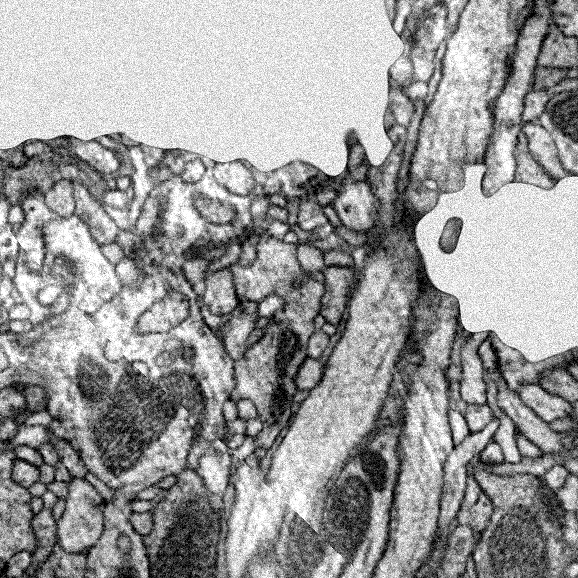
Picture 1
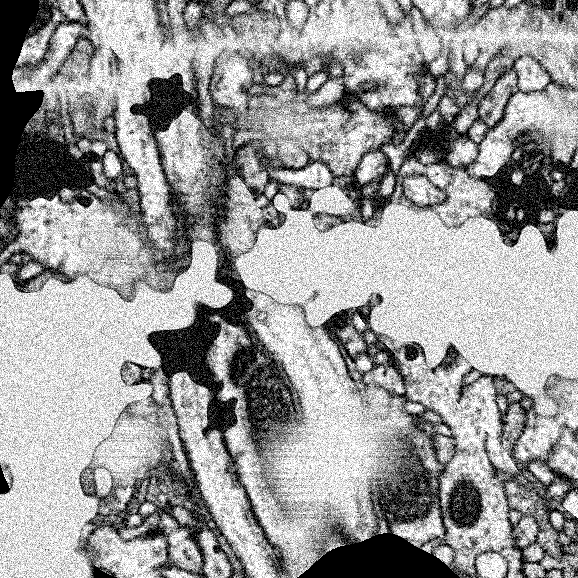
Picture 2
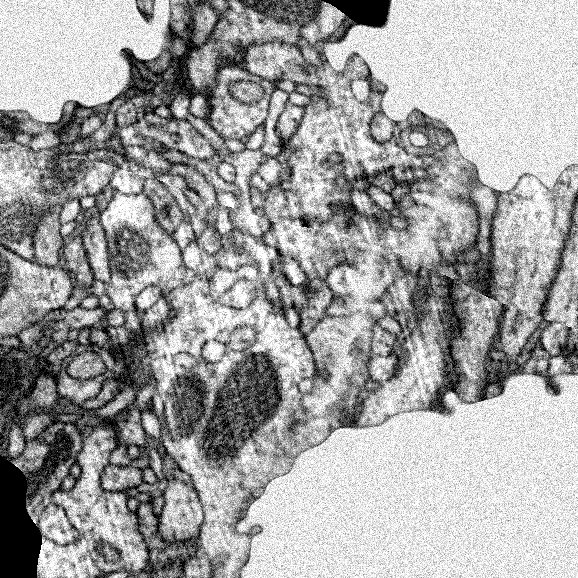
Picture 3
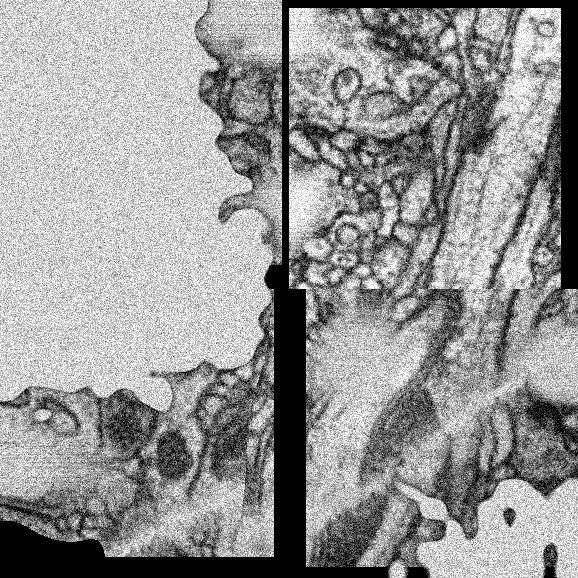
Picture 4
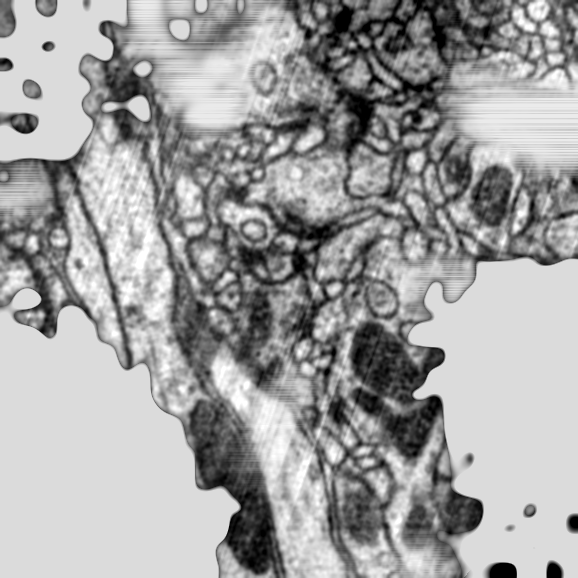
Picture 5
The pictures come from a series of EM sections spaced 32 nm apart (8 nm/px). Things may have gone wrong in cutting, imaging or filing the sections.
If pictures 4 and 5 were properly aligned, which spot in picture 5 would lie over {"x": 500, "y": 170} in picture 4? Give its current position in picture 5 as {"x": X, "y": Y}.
{"x": 106, "y": 155}

